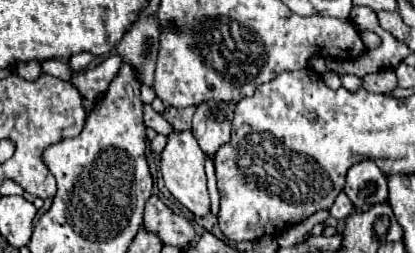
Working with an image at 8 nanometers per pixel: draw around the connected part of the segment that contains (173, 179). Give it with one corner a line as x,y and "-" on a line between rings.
190,131
172,133
168,137
168,145
162,151
162,177
166,183
166,189
196,217
204,217
210,213
210,197
206,187
206,173
204,173
204,161
206,155
202,153
198,141

